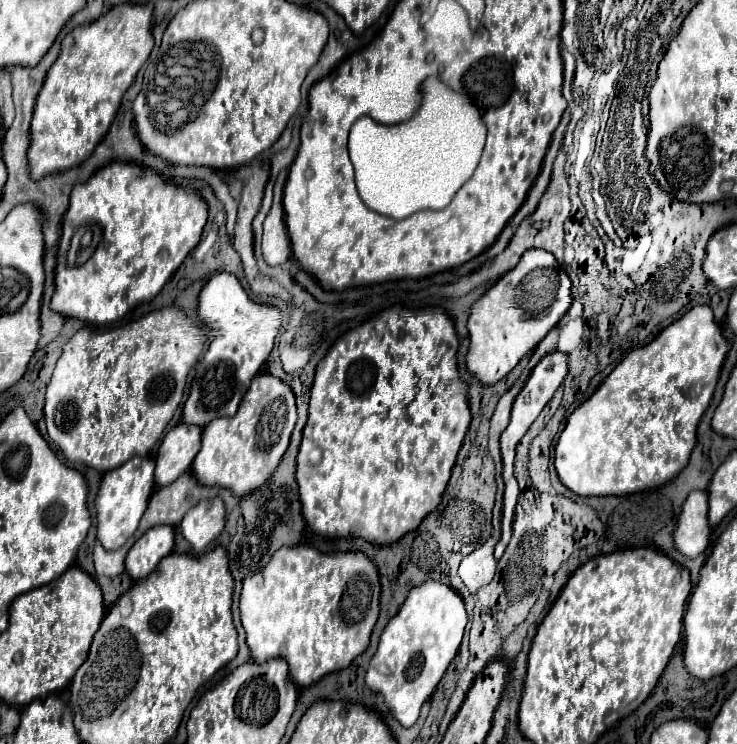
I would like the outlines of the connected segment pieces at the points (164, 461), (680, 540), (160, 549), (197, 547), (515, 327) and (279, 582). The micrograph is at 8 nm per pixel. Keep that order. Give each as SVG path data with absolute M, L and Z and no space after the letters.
M180 423L166 433L156 455L156 471L154 471L156 487L170 485L190 469L200 449L200 439L202 439L202 427L188 423Z
M692 491L678 517L674 529L674 547L684 557L698 557L710 541L710 527L708 527L708 493L706 491Z
M158 525L156 529L148 529L128 551L126 555L126 573L134 581L146 579L162 557L172 553L174 549L174 529L168 525Z
M220 497L200 501L184 515L180 523L182 537L192 545L196 553L204 551L208 543L212 543L224 529L226 509Z
M530 249L520 263L502 275L470 309L470 347L466 353L468 371L482 383L494 385L504 379L524 355L548 335L570 309L570 277L556 257L546 249Z
M310 545L282 547L260 573L244 581L240 595L240 615L252 661L264 663L280 657L288 663L292 681L298 687L308 687L324 675L338 671L338 667L348 667L348 663L368 647L370 633L378 619L378 599L378 571L364 553L320 553Z

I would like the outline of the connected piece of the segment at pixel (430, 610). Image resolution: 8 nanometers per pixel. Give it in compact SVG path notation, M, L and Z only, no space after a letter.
M426 581L410 589L400 611L384 627L378 651L366 671L366 687L384 697L384 703L400 725L410 727L416 723L420 707L430 699L438 681L456 657L466 623L468 615L462 597L448 585Z

